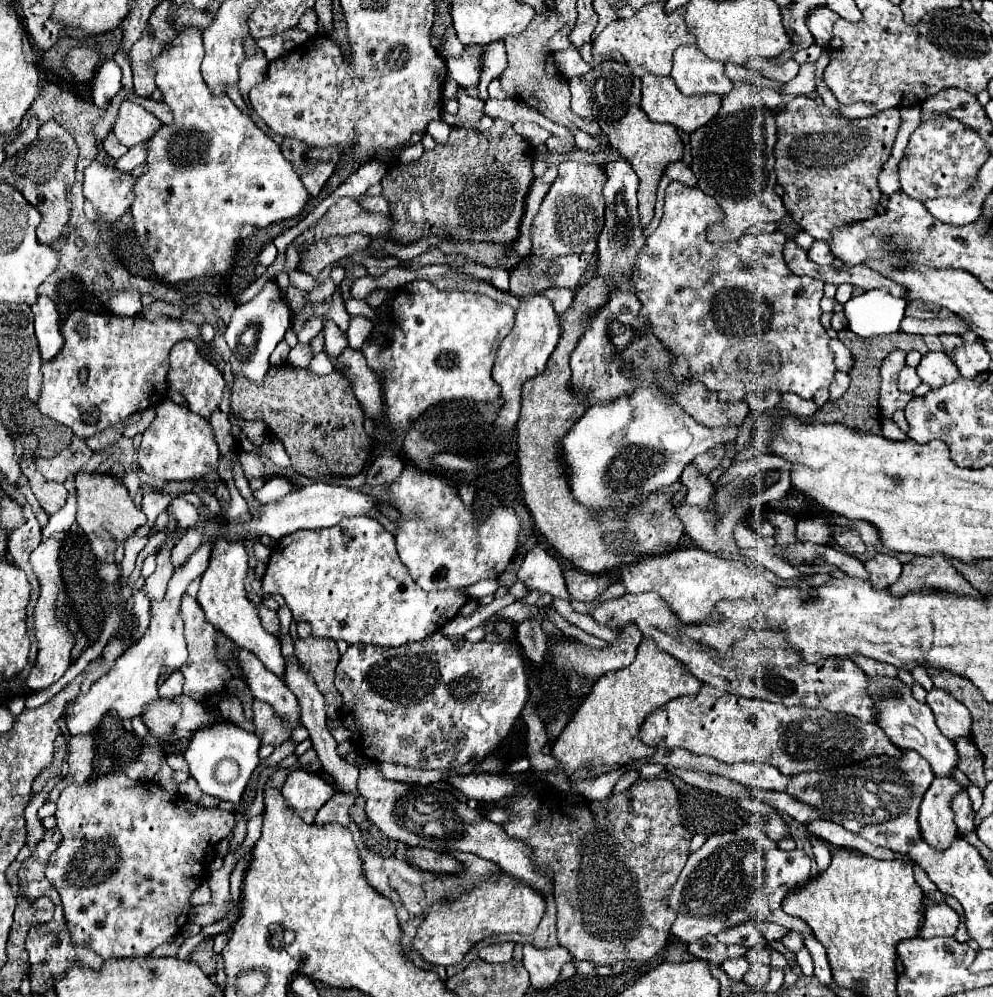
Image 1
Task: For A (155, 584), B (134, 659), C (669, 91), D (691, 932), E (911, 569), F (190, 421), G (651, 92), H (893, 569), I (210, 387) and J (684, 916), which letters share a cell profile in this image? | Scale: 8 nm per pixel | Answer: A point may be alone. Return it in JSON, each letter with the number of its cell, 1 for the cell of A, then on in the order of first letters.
{"A":1,"B":2,"C":3,"D":4,"E":5,"F":6,"G":3,"H":7,"I":8,"J":4}

